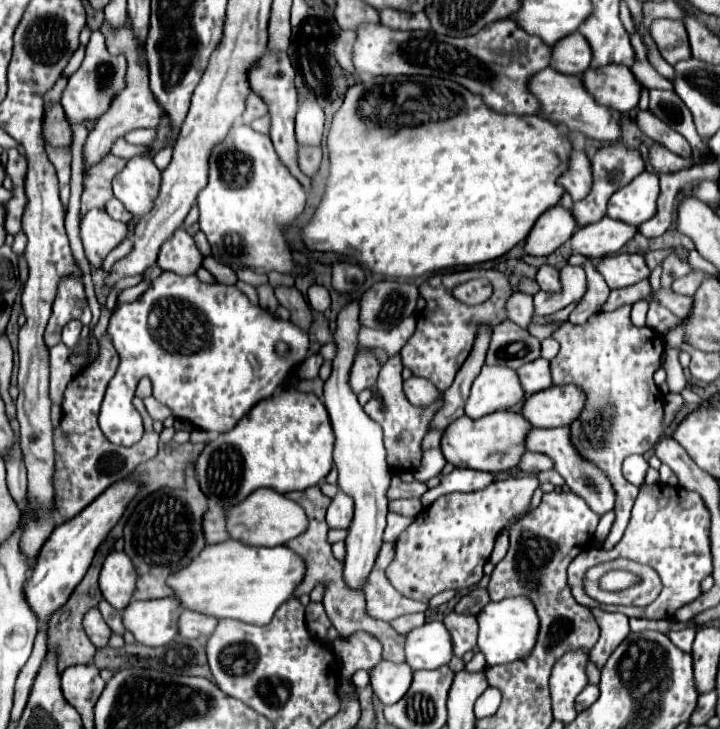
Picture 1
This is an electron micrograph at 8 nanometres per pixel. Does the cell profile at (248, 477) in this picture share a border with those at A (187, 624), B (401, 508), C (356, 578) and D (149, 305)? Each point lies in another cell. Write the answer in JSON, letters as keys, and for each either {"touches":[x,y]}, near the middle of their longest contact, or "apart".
{"A":"apart","B":"apart","C":{"touches":[331,428]},"D":{"touches":[247,413]}}

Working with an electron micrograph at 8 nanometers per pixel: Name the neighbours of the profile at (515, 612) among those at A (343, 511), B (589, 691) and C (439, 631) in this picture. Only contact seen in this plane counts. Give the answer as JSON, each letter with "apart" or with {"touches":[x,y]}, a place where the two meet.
{"A":"apart","B":"apart","C":"apart"}

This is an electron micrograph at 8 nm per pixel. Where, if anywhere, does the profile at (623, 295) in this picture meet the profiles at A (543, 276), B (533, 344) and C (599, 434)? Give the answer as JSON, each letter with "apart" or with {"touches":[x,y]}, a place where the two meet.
{"A":"apart","B":"apart","C":{"touches":[616,308]}}

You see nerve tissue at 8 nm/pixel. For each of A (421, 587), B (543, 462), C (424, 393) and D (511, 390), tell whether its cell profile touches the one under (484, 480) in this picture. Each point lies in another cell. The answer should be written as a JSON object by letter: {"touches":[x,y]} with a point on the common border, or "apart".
{"A":{"touches":[458,491]},"B":"apart","C":"apart","D":"apart"}

